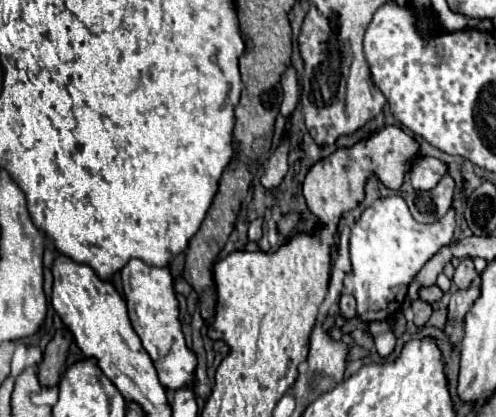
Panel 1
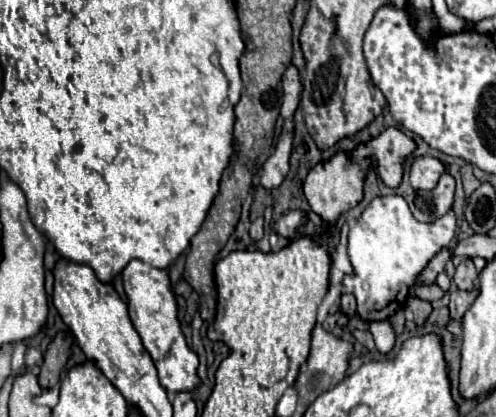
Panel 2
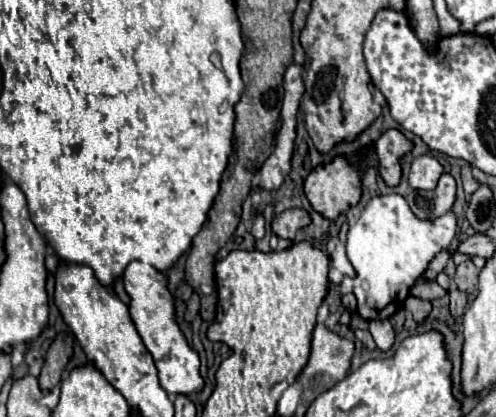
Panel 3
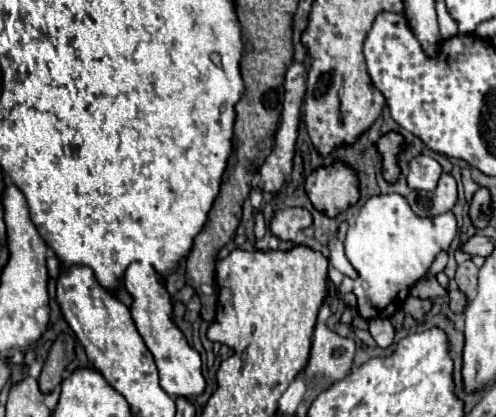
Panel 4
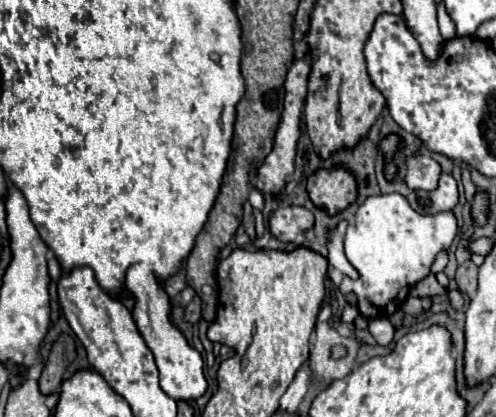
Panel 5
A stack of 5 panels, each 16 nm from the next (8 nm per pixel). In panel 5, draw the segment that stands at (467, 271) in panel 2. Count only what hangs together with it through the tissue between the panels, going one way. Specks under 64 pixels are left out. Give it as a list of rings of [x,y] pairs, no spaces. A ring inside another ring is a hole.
[[[466,260],[464,264],[458,266],[456,270],[456,282],[462,292],[466,292],[470,298],[476,294],[476,284],[478,284],[478,268],[474,266],[472,260]]]

